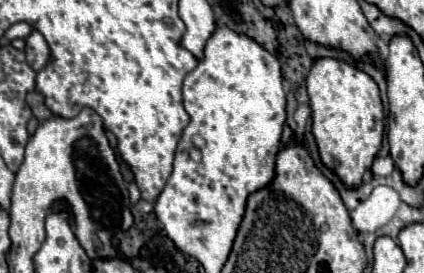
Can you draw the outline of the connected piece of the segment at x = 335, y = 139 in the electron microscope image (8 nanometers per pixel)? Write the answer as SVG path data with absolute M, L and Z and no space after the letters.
M322 57L314 61L306 77L306 87L314 119L312 133L316 137L322 163L332 167L346 187L358 187L364 171L378 155L384 135L384 107L376 81L346 61Z

